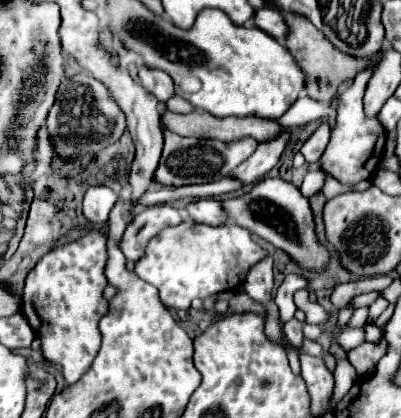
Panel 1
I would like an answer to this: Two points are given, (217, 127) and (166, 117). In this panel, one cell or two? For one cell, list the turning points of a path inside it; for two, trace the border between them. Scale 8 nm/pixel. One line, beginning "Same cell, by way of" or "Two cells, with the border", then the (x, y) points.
Same cell, by way of (191, 120)

